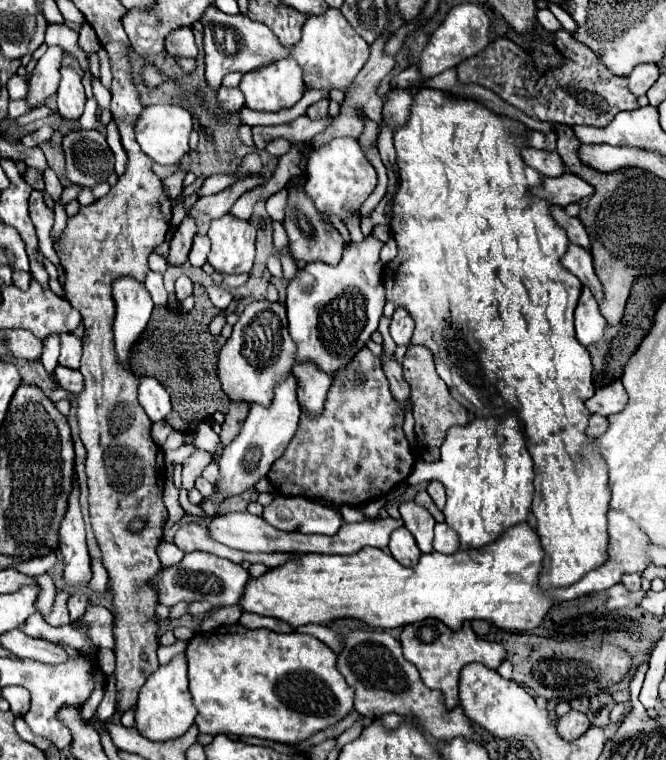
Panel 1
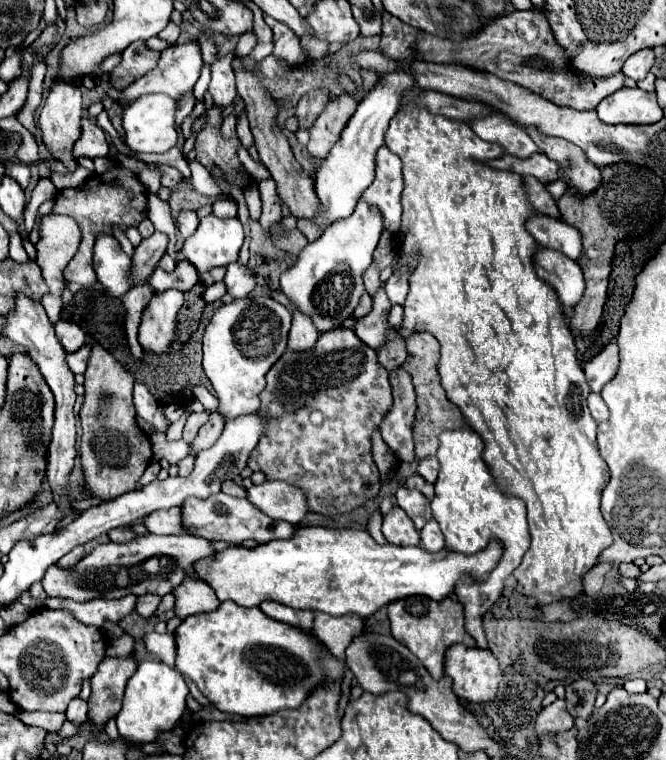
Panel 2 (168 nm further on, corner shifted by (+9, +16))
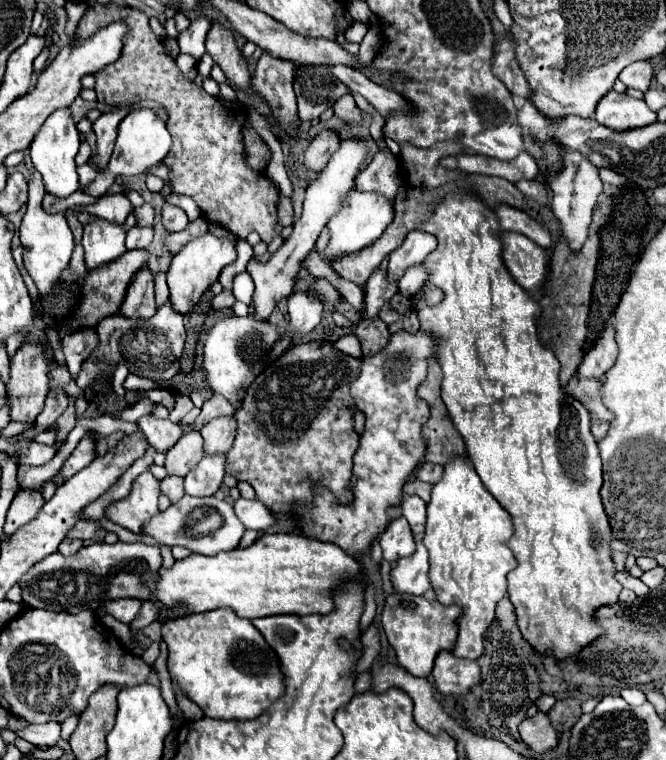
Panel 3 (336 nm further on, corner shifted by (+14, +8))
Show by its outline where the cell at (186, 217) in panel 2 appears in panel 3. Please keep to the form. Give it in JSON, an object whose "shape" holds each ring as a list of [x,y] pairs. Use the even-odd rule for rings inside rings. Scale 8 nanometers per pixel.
{"shape":[[[164,204],[162,208],[162,224],[168,232],[182,232],[188,224],[188,216],[182,208],[176,208],[172,204]]]}

